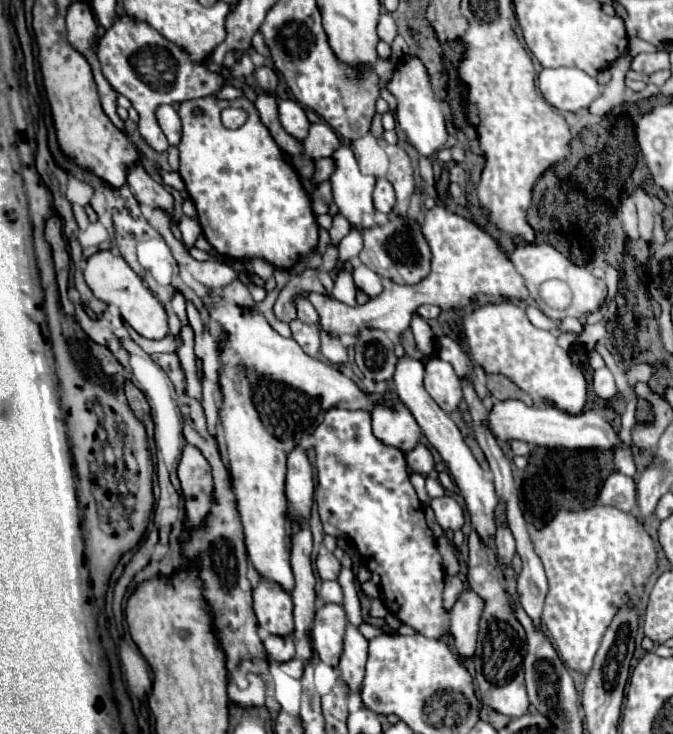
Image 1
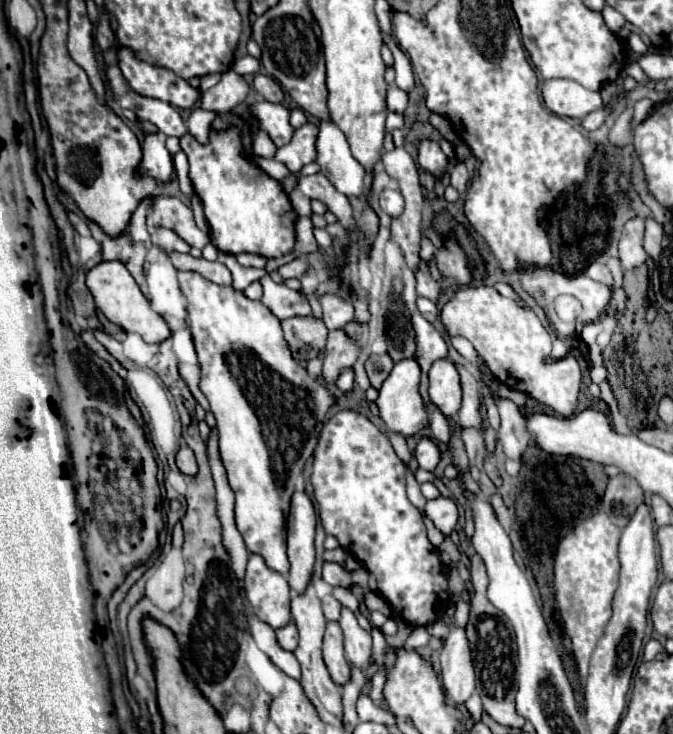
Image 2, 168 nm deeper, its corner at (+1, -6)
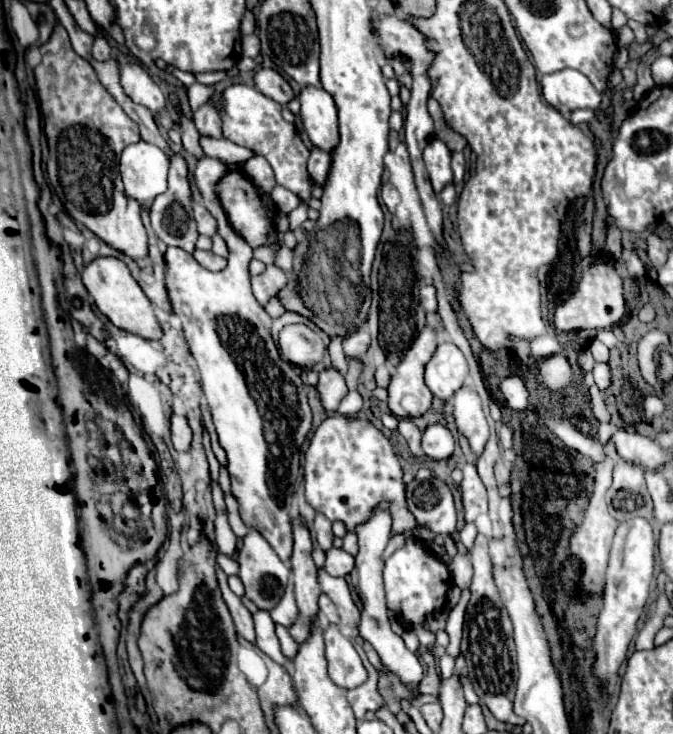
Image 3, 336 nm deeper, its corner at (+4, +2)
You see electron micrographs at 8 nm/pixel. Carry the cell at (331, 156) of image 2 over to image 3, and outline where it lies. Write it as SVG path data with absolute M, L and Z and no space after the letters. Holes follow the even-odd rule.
M303 87L299 101L303 125L311 143L325 153L333 153L339 143L337 109L333 97L321 87Z

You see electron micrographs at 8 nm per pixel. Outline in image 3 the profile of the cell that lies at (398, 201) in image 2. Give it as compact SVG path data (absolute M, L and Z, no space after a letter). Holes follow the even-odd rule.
M385 183L383 189L381 189L381 197L383 197L383 203L387 205L387 209L393 213L395 207L397 207L397 203L399 203L399 193L397 193L397 189L395 189L391 183Z

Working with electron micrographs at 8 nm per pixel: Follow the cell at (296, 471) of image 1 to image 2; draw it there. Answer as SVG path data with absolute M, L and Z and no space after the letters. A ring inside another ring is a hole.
M296 493L292 497L292 509L288 515L288 583L298 595L304 595L314 573L314 525L316 513L312 501L306 493Z

